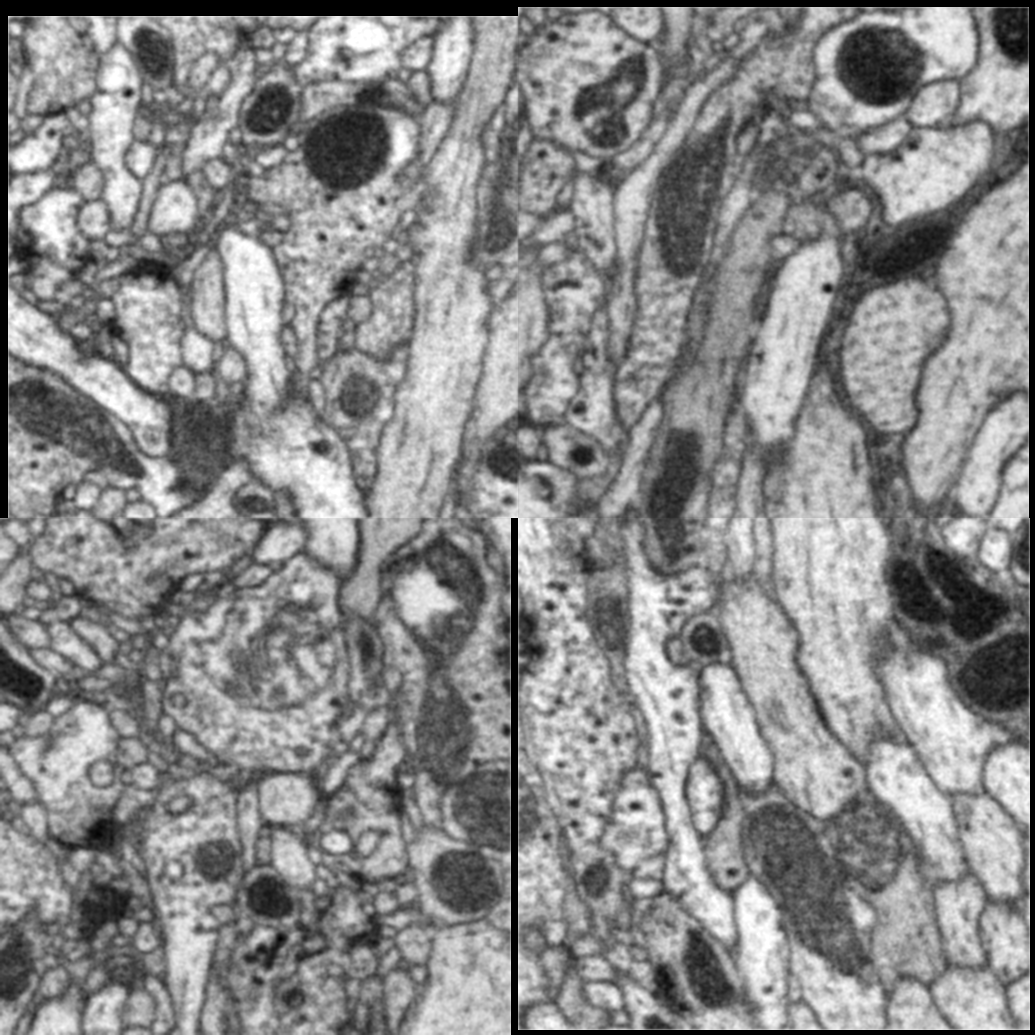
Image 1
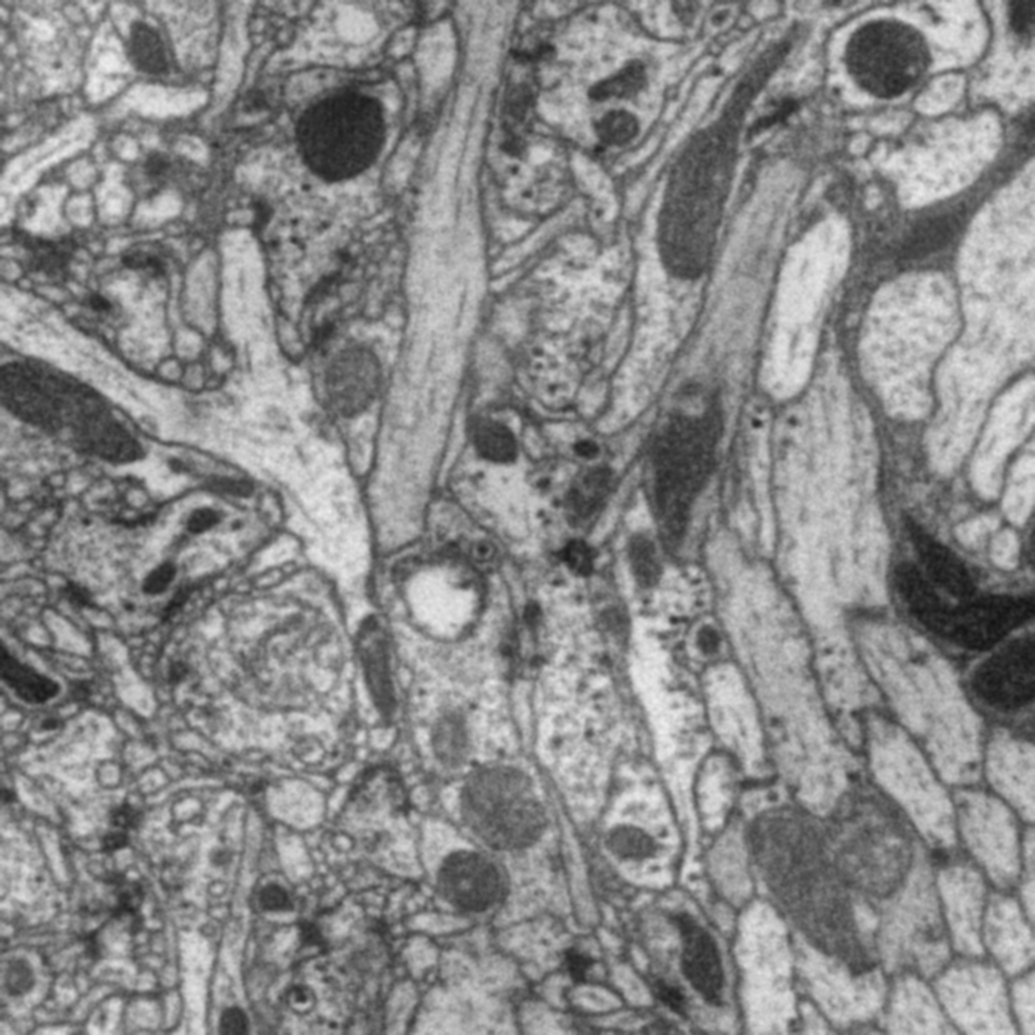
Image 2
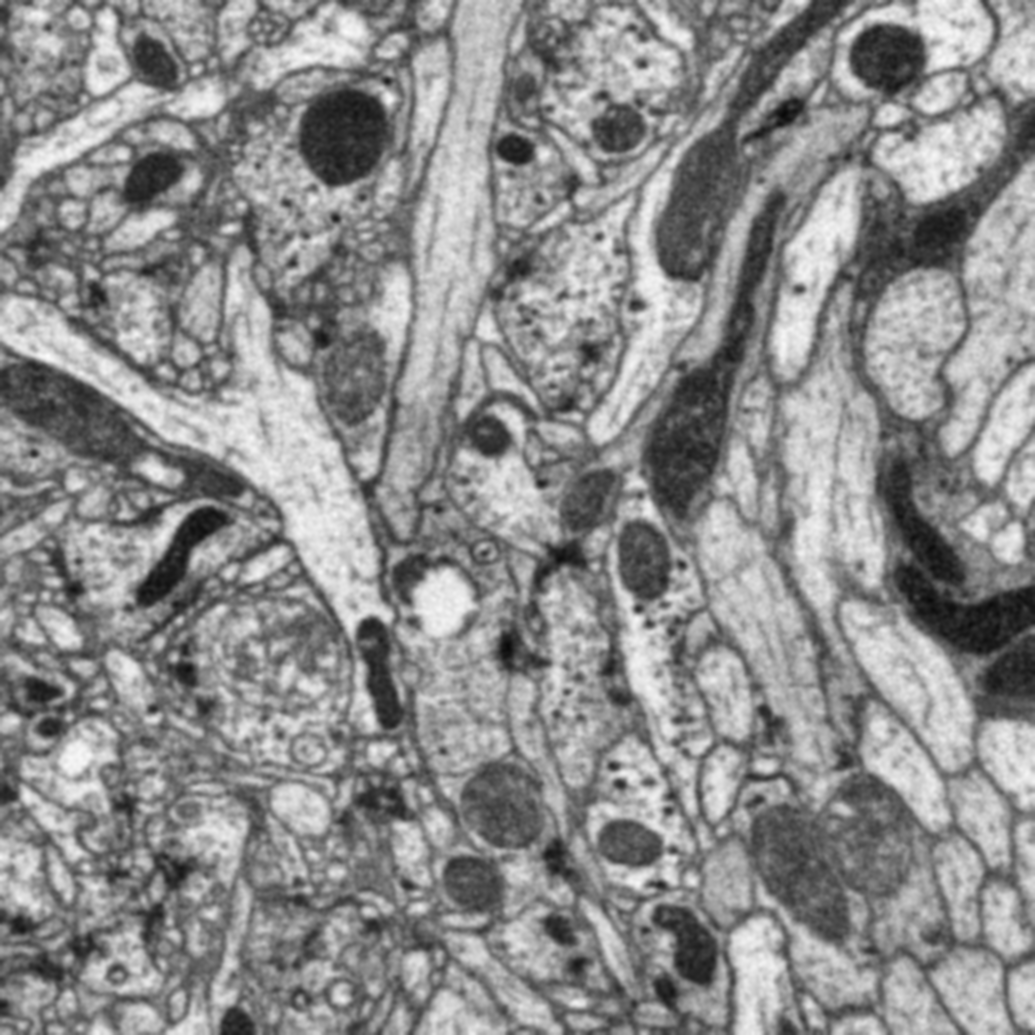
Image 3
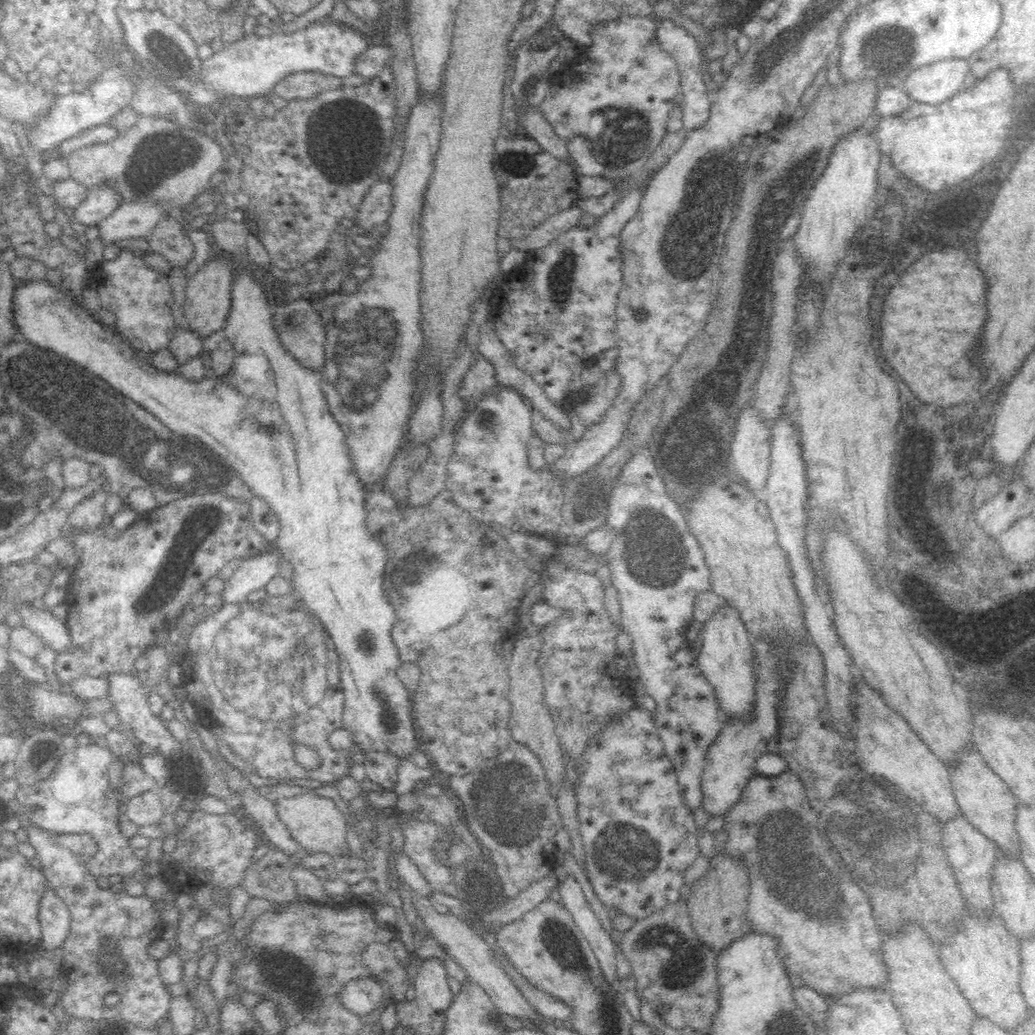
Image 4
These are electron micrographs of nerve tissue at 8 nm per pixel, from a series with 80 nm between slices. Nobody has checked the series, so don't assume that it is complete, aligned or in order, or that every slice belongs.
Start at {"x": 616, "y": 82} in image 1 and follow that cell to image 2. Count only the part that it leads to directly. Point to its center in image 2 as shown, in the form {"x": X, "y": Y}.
{"x": 603, "y": 79}

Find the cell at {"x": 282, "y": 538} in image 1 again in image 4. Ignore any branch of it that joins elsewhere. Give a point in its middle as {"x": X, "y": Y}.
{"x": 255, "y": 573}

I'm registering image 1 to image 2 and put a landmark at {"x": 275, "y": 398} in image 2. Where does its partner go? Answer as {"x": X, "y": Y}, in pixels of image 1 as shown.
{"x": 283, "y": 413}

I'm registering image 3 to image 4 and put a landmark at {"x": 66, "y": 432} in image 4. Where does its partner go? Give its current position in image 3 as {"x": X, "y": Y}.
{"x": 64, "y": 441}

